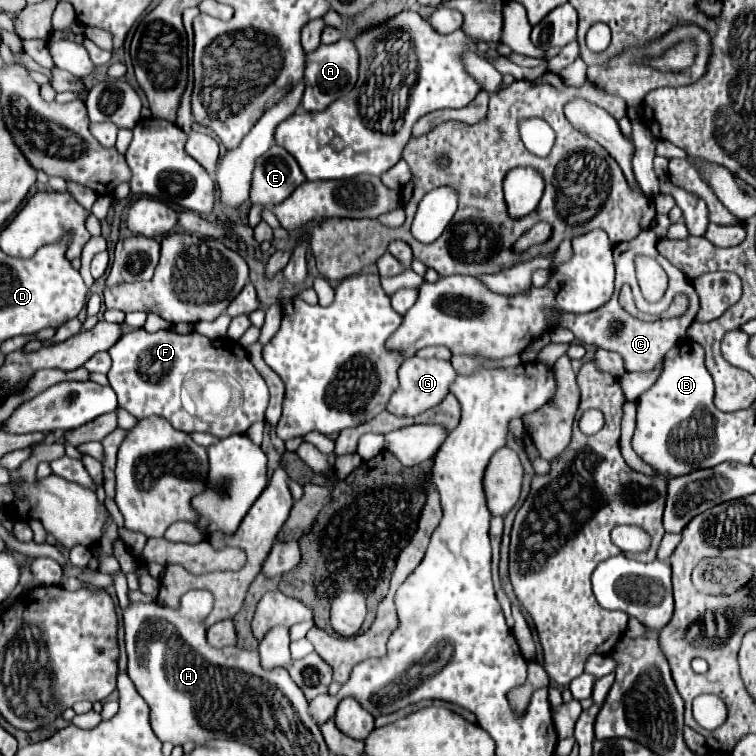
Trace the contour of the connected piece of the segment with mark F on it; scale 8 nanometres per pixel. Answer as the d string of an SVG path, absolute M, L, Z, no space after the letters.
M144 328L124 332L124 336L108 350L112 368L108 372L110 386L118 396L118 406L136 418L164 416L182 432L208 432L218 438L244 434L254 422L264 422L268 406L268 386L248 360L248 352L230 338L210 340L198 332L178 334L174 330L146 332Z

